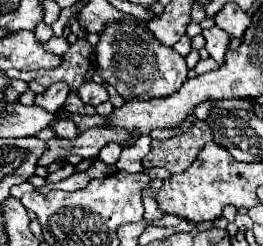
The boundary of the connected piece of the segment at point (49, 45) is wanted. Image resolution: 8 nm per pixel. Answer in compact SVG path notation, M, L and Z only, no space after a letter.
M53 36L49 42L45 42L43 44L45 46L45 50L47 52L51 52L51 54L57 54L57 56L61 56L61 54L65 54L65 50L69 48L69 44L67 44L67 40L63 38L63 36Z

